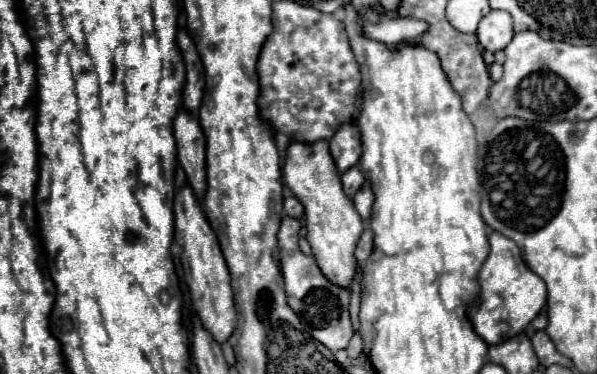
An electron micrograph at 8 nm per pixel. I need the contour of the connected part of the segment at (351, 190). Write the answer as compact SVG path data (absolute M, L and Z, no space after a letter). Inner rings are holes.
M355 165L355 167L351 167L349 171L345 171L345 173L341 175L341 181L343 181L343 191L345 191L345 195L347 195L347 197L355 197L357 189L359 189L361 183L365 181L365 177L363 177L361 169Z

